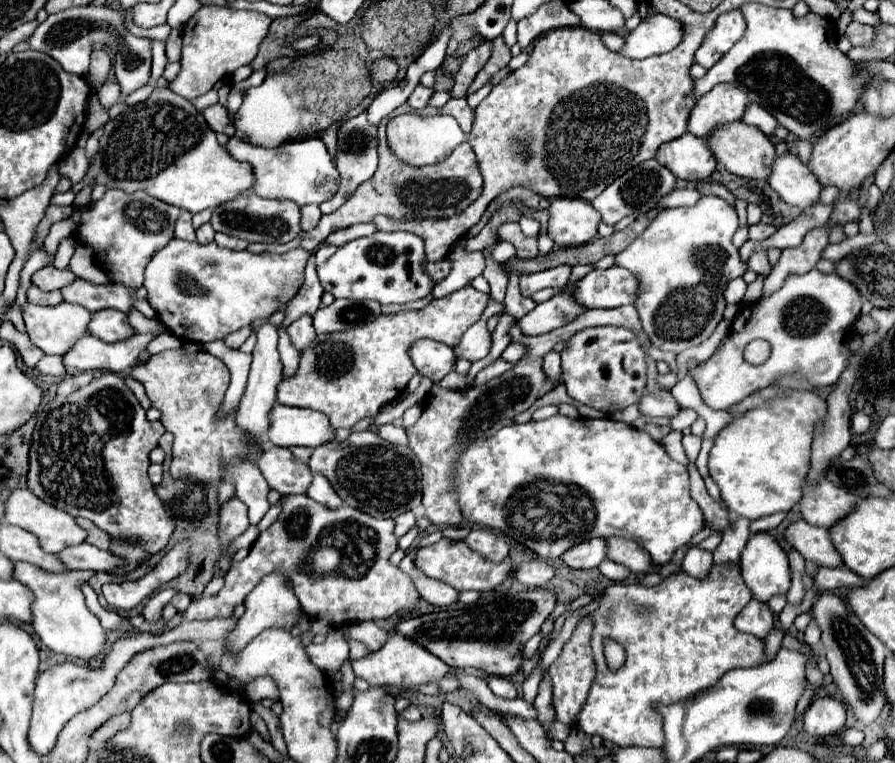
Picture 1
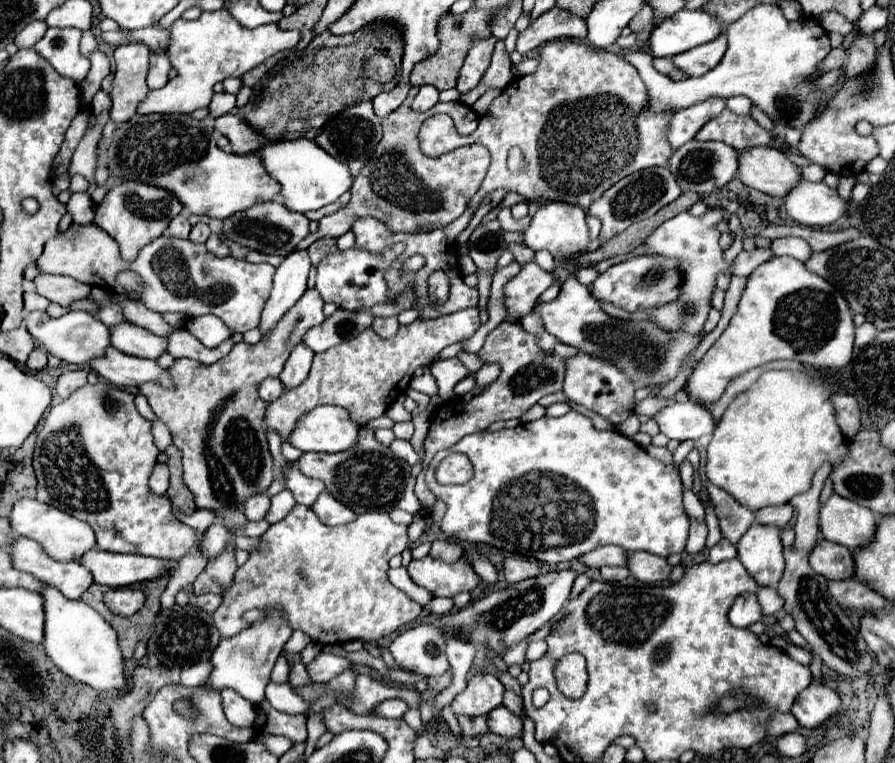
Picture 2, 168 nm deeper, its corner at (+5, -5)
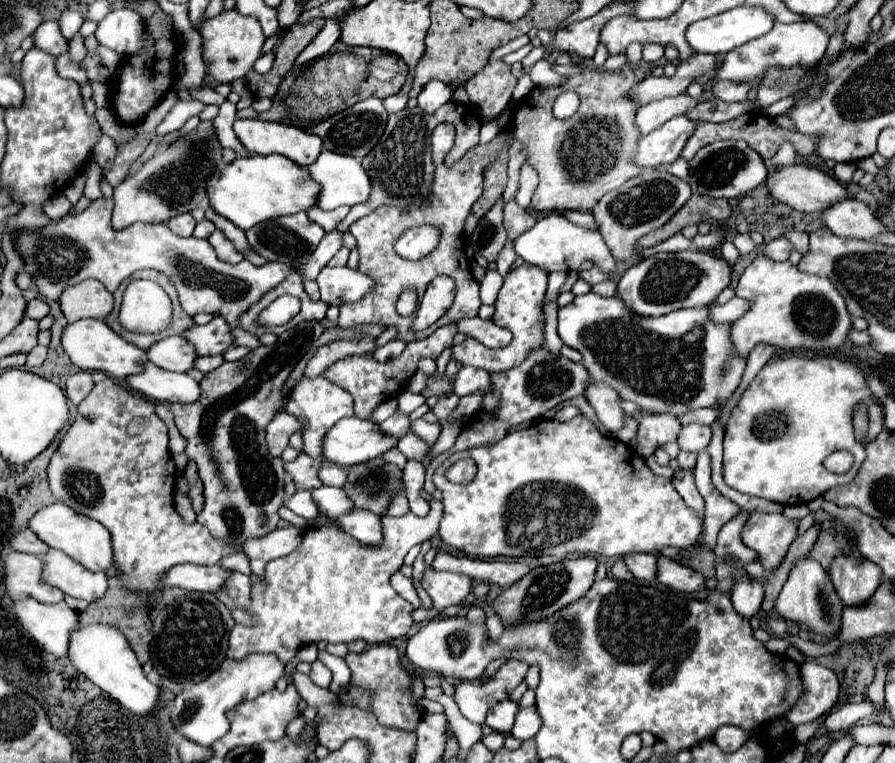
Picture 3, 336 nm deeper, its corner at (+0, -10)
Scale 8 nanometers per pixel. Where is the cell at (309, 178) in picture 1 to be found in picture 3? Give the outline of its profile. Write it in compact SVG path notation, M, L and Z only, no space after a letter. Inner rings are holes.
M322 150L318 160L312 162L310 166L306 166L306 170L308 170L310 178L320 186L320 192L316 198L316 206L320 210L334 210L338 206L354 206L354 204L368 200L368 194L370 194L368 174L364 172L362 164L352 156L340 156L336 152Z

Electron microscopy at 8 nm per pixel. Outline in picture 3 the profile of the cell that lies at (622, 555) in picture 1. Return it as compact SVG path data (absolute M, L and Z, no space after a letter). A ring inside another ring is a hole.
M658 556L658 566L656 566L656 582L680 590L680 592L694 592L704 588L704 576L694 572L688 566L678 564L676 560L670 560L666 556Z

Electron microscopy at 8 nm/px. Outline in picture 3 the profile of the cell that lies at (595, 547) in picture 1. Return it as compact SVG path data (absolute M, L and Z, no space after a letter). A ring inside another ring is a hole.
M626 554L624 562L628 570L634 574L638 580L654 580L656 574L656 556L652 554Z

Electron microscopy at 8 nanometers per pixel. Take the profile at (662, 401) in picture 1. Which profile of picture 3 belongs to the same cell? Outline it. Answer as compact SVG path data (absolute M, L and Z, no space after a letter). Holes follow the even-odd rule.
M698 422L686 424L686 426L682 426L682 430L678 434L678 446L684 452L700 452L700 450L706 450L710 436L712 436L710 426L698 424Z

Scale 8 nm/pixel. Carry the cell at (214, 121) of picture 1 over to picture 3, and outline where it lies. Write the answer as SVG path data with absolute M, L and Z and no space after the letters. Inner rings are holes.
M238 118L234 122L234 132L236 132L238 140L242 142L242 146L250 154L280 154L280 156L290 158L298 166L312 164L312 160L316 160L316 156L322 150L322 140L318 136L312 136L312 134L308 134L308 132L296 128L296 126L286 126L286 124L280 124L280 122L242 120L242 118Z

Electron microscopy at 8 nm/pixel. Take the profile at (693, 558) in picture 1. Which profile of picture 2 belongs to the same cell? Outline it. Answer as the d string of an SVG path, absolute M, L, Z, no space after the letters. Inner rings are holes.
M691 519L691 533L689 533L689 543L687 551L689 553L699 553L705 549L705 537L707 537L707 525L705 521L695 521Z

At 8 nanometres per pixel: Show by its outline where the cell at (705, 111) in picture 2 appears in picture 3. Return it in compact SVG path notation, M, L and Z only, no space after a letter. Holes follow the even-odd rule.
M674 116L664 126L646 134L640 140L636 162L644 168L650 168L678 160L688 138L696 130L696 124L698 122L690 120L688 116Z

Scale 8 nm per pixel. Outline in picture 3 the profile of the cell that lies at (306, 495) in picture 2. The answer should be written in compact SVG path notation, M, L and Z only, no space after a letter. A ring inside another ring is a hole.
M334 486L312 488L310 494L312 494L312 500L318 504L318 512L332 520L334 516L340 516L354 508L352 500L348 500L348 496L340 488L334 488Z

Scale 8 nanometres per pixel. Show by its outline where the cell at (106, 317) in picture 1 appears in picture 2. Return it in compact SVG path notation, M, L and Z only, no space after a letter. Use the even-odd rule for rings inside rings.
M121 323L111 327L111 345L127 355L159 359L167 353L167 337L153 335L151 331L133 323Z

